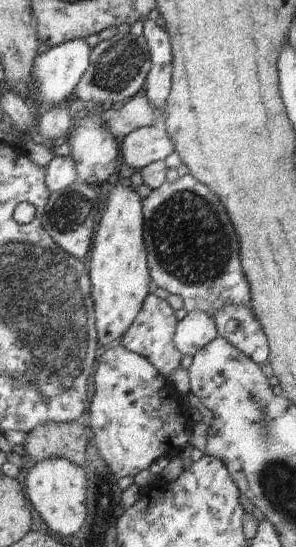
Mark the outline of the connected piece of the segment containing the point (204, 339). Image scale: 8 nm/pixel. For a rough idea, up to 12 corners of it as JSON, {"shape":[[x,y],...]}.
{"shape":[[188,311],[172,340],[183,355],[193,355],[216,338],[212,317]]}

